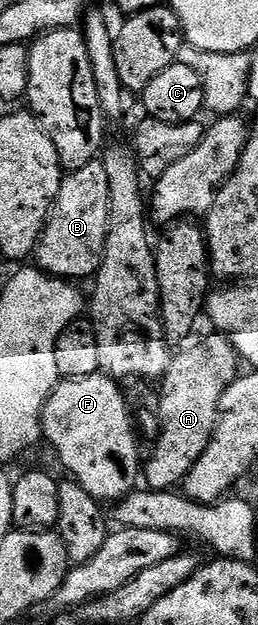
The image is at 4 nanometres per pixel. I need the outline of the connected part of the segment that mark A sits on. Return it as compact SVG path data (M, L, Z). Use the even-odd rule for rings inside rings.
M210 334L203 344L190 348L173 357L166 375L161 377L159 410L156 420L162 423L158 441L150 461L144 464L144 484L155 492L177 489L204 452L210 435L214 432L214 421L218 416L218 403L224 390L233 382L236 353L229 340L221 334Z

